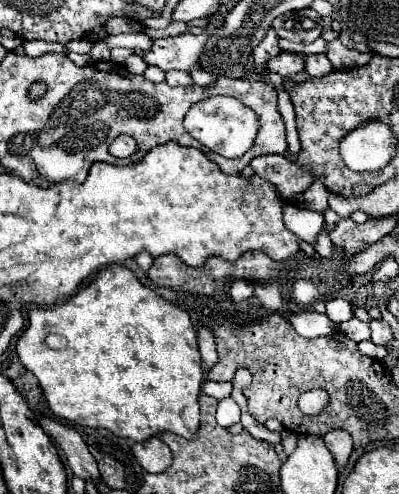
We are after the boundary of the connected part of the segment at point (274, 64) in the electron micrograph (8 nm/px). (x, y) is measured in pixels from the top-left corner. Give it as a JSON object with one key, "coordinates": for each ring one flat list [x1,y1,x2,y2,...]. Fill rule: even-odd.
{"coordinates":[[285,51,285,53,279,53,277,57,269,59,267,67,273,73,279,73,283,79,289,79,289,77,293,77,305,69,305,57]]}

